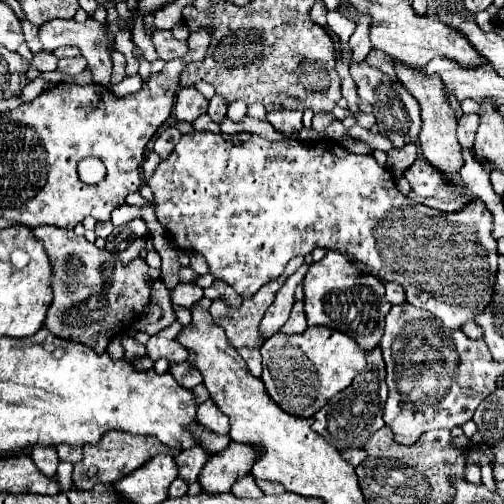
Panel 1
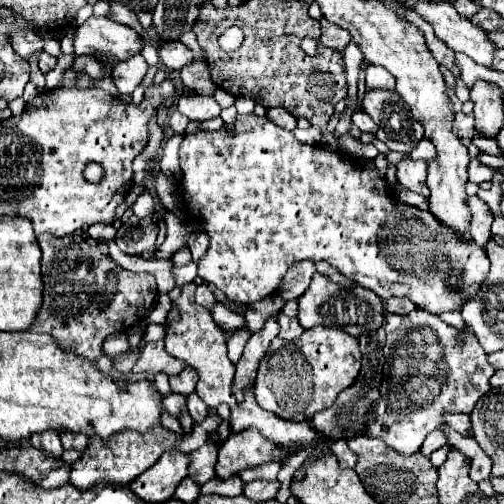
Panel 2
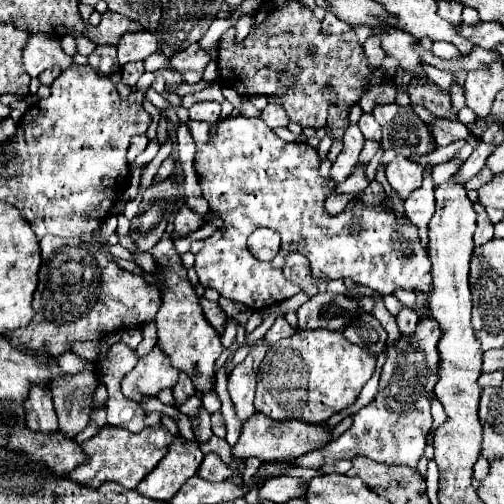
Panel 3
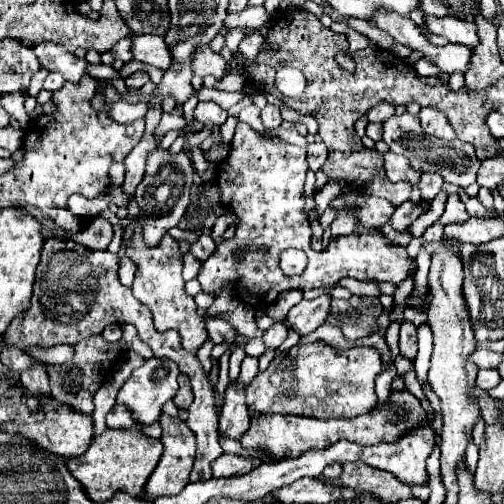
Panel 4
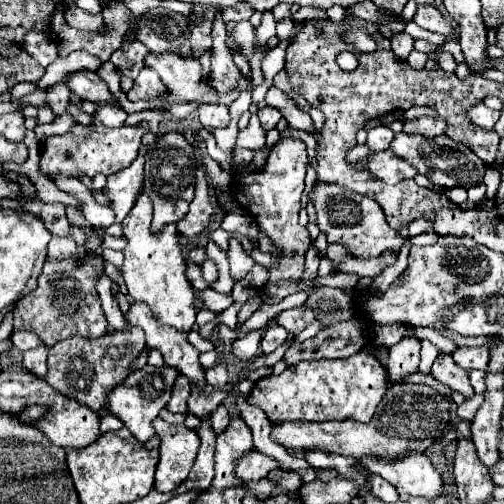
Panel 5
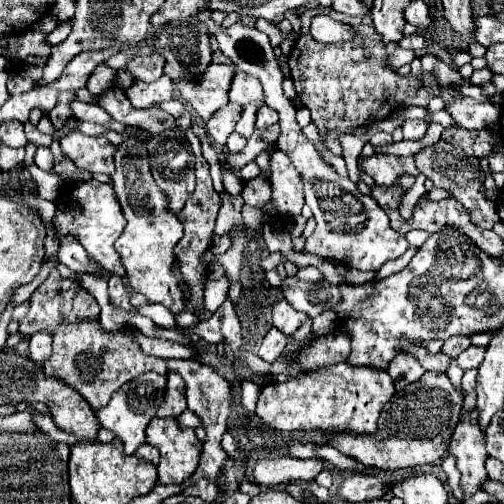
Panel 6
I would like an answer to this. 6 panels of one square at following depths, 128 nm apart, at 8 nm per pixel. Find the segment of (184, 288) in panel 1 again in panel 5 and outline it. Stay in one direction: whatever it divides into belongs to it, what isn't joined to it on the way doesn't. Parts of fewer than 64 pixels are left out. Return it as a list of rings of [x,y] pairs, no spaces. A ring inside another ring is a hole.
[[[254,330],[250,334],[246,334],[244,338],[238,338],[232,342],[232,352],[234,356],[238,356],[244,362],[250,362],[258,356],[260,350],[260,340],[262,340],[262,330]]]

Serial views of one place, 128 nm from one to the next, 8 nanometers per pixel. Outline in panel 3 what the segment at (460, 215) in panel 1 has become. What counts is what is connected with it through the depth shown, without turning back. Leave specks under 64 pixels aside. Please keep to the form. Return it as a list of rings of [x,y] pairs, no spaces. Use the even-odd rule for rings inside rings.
[[[236,116],[218,122],[216,136],[208,144],[204,144],[196,154],[196,172],[204,198],[208,200],[210,210],[220,214],[224,222],[224,234],[218,240],[218,244],[214,244],[214,248],[202,248],[202,252],[196,254],[196,274],[200,284],[204,288],[214,288],[222,298],[246,304],[248,308],[262,310],[282,300],[288,300],[300,292],[300,286],[288,282],[282,276],[286,256],[290,252],[300,252],[309,260],[312,282],[316,286],[324,280],[350,278],[380,294],[392,294],[396,288],[422,290],[430,294],[430,260],[428,252],[420,246],[418,228],[408,218],[398,218],[394,212],[386,212],[380,206],[366,208],[362,202],[356,202],[354,210],[350,212],[342,212],[340,216],[328,216],[324,208],[324,198],[332,192],[336,184],[332,180],[320,178],[318,166],[320,158],[312,146],[298,142],[290,144],[280,140],[260,118]],[[260,226],[278,232],[282,238],[282,248],[270,262],[256,260],[246,248],[248,236]]]

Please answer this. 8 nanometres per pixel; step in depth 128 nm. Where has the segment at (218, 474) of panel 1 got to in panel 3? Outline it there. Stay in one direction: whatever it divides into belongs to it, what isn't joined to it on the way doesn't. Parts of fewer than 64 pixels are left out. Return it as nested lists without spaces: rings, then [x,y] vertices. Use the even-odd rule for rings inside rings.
[[[254,414],[244,422],[238,444],[232,448],[232,454],[240,460],[256,456],[262,462],[290,462],[306,452],[318,450],[330,442],[330,428],[326,424],[304,424],[302,420],[282,420],[276,422],[264,414]]]

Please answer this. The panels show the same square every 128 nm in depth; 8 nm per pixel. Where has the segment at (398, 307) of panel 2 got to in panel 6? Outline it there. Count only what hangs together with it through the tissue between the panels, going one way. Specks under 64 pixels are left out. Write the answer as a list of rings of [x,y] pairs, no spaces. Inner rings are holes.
[[[400,352],[400,354],[392,360],[392,364],[390,364],[390,368],[388,368],[388,374],[390,374],[392,380],[394,380],[396,390],[402,390],[402,388],[406,388],[408,384],[420,380],[422,374],[424,374],[424,368],[422,368],[422,366],[418,364],[418,360],[412,358],[408,352]]]

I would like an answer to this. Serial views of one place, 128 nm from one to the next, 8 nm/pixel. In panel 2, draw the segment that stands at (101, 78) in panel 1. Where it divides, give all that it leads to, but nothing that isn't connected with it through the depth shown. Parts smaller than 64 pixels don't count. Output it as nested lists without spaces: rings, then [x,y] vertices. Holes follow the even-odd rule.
[[[90,16],[82,26],[78,26],[74,38],[74,52],[96,56],[106,66],[106,76],[110,76],[116,64],[140,54],[142,46],[144,36],[136,30],[110,18],[96,16]]]

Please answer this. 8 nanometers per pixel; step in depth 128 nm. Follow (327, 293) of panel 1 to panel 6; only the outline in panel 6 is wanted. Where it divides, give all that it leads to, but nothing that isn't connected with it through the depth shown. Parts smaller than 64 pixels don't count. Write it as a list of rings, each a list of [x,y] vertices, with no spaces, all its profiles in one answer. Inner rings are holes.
[[[278,300],[272,310],[272,320],[274,326],[284,332],[284,336],[292,336],[308,320],[308,314],[294,310],[286,300]]]

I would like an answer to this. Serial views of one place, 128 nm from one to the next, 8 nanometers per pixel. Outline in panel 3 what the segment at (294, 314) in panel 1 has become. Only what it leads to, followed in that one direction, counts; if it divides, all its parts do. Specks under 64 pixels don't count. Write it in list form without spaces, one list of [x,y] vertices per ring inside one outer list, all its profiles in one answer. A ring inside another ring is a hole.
[[[280,316],[280,318],[276,318],[276,322],[274,322],[274,326],[264,334],[264,338],[268,340],[268,342],[278,342],[278,340],[282,340],[282,338],[288,338],[288,336],[292,336],[294,334],[294,330],[290,328],[290,324]]]

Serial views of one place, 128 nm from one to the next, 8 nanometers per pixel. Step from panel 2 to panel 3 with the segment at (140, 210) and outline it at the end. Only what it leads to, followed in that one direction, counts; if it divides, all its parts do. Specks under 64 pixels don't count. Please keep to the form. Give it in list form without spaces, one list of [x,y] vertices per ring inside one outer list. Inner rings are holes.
[[[170,155],[167,157],[159,167],[153,181],[161,182],[171,176],[175,169],[176,160]]]

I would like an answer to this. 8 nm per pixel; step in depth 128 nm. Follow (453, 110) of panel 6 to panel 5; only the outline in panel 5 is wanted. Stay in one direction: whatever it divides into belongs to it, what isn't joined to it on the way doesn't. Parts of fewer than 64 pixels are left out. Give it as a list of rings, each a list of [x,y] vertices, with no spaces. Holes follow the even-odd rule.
[[[482,102],[476,104],[472,110],[468,110],[468,120],[486,130],[492,130],[494,124],[498,122],[498,118],[500,118],[500,112],[486,108]]]

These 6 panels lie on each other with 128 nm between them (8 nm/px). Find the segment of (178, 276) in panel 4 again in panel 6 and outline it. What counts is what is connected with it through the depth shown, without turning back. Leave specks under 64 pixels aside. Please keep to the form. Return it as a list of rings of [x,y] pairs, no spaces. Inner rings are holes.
[[[124,138],[116,148],[116,172],[112,174],[110,184],[116,192],[128,226],[114,242],[114,248],[120,254],[132,290],[142,292],[150,302],[164,304],[172,314],[178,314],[184,308],[186,296],[176,278],[174,246],[184,232],[180,220],[168,212],[168,196],[164,196],[164,192],[156,186],[148,158],[144,156],[148,156],[148,152],[140,138]]]

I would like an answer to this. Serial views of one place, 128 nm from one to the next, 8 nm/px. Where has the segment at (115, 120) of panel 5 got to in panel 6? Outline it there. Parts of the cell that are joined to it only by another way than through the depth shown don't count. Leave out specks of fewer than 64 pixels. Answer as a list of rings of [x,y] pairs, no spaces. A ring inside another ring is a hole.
[[[76,96],[68,104],[70,104],[72,114],[78,120],[82,120],[82,122],[94,122],[94,124],[106,124],[106,122],[110,122],[110,114],[102,106],[98,106],[98,104],[86,104],[86,102],[78,100]]]

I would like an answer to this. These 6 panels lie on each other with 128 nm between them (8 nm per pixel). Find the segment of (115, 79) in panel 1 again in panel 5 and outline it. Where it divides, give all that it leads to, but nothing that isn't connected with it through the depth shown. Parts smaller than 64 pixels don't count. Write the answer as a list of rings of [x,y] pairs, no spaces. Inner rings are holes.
[[[144,68],[144,72],[138,74],[138,78],[134,80],[134,86],[130,88],[126,96],[128,100],[136,102],[136,100],[148,100],[154,96],[162,96],[162,94],[168,94],[168,88],[162,84],[156,72],[152,72],[150,68]]]

